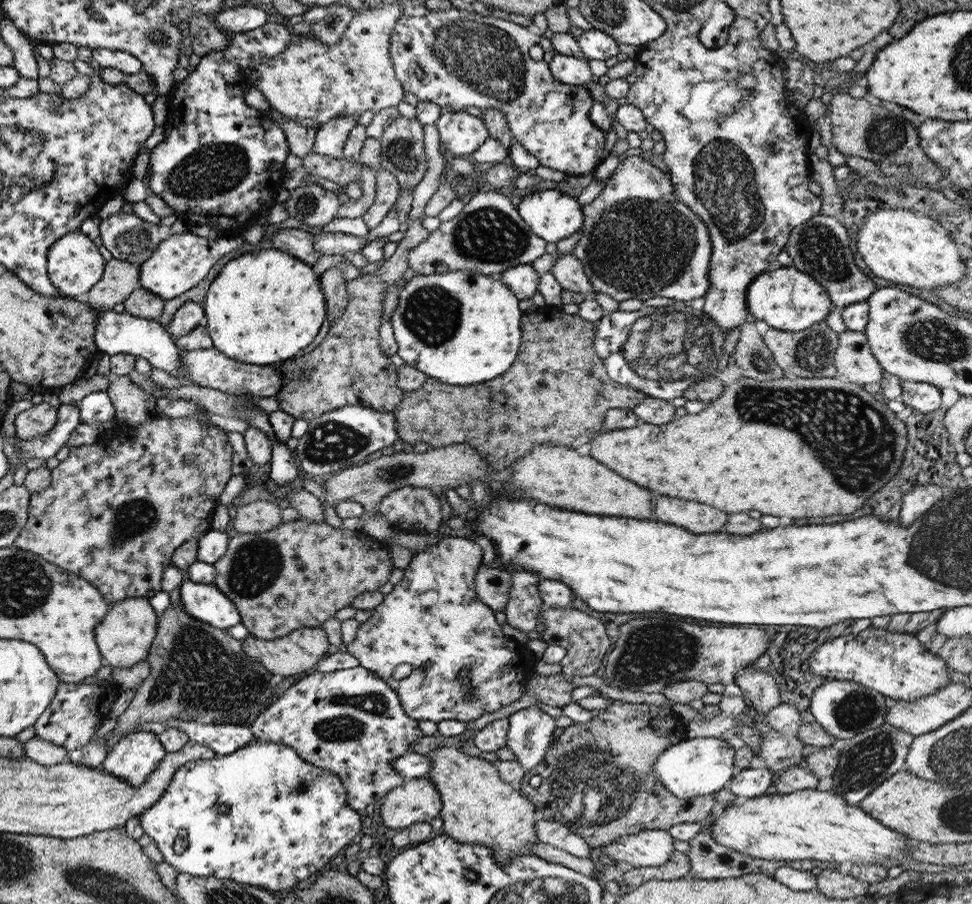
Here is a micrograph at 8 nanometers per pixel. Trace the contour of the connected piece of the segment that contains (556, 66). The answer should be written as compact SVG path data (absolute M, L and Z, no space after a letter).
M555 53L548 62L548 69L555 80L571 86L585 85L592 76L585 57L575 58Z

